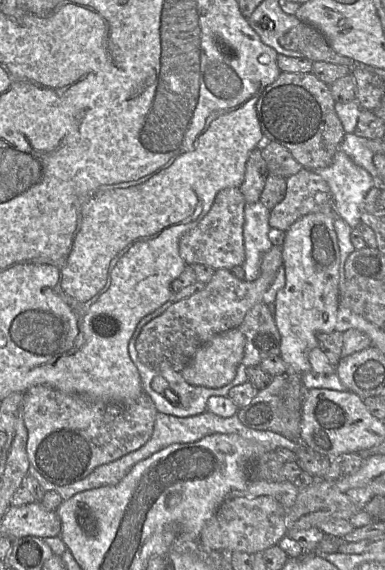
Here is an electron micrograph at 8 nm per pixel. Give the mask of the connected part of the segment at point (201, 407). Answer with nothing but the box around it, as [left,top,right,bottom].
[128,337,248,417]

